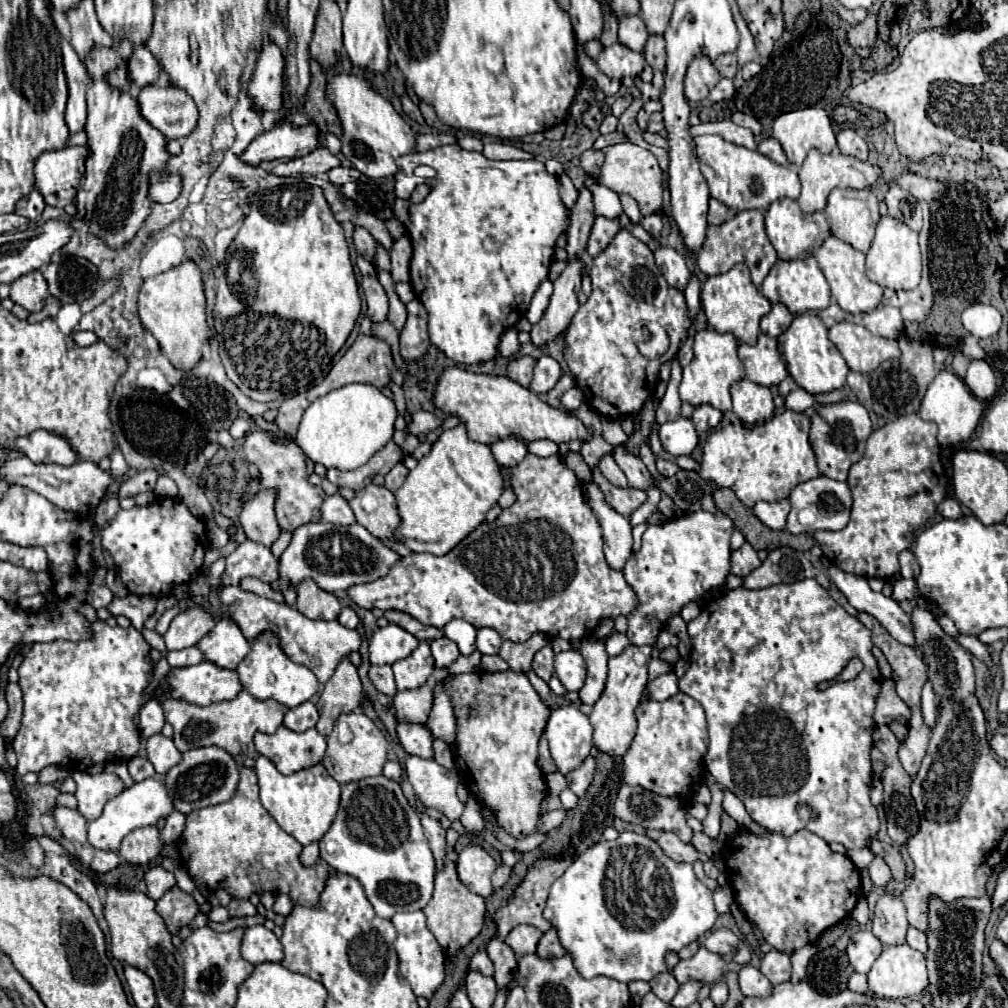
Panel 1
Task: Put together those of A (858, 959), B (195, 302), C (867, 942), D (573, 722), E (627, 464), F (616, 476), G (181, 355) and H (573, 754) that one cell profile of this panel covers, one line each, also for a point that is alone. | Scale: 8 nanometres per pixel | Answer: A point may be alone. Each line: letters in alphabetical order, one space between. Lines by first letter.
A C
B G
D H
E
F

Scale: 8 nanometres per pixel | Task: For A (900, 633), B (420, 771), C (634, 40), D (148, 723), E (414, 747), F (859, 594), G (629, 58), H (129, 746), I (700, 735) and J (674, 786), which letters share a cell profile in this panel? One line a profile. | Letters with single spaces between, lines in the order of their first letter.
A F
B
C
D
E
G
H
I J

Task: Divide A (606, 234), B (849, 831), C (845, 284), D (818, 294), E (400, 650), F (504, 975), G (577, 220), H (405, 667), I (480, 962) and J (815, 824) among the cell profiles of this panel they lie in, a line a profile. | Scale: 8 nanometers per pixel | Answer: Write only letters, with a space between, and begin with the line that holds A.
A
B J
C
D
E
F
G
H
I

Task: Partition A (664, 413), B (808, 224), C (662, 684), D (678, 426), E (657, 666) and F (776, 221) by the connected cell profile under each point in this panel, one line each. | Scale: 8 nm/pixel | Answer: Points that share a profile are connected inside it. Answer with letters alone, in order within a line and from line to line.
A
B F
C
D
E

